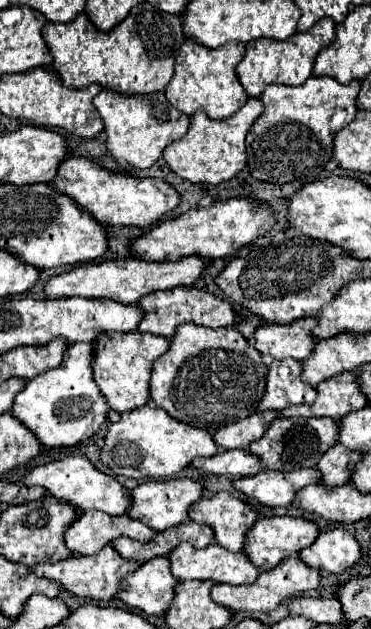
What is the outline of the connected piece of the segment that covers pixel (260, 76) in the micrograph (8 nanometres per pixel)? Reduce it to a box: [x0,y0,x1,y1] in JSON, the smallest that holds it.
[237,17,335,97]

